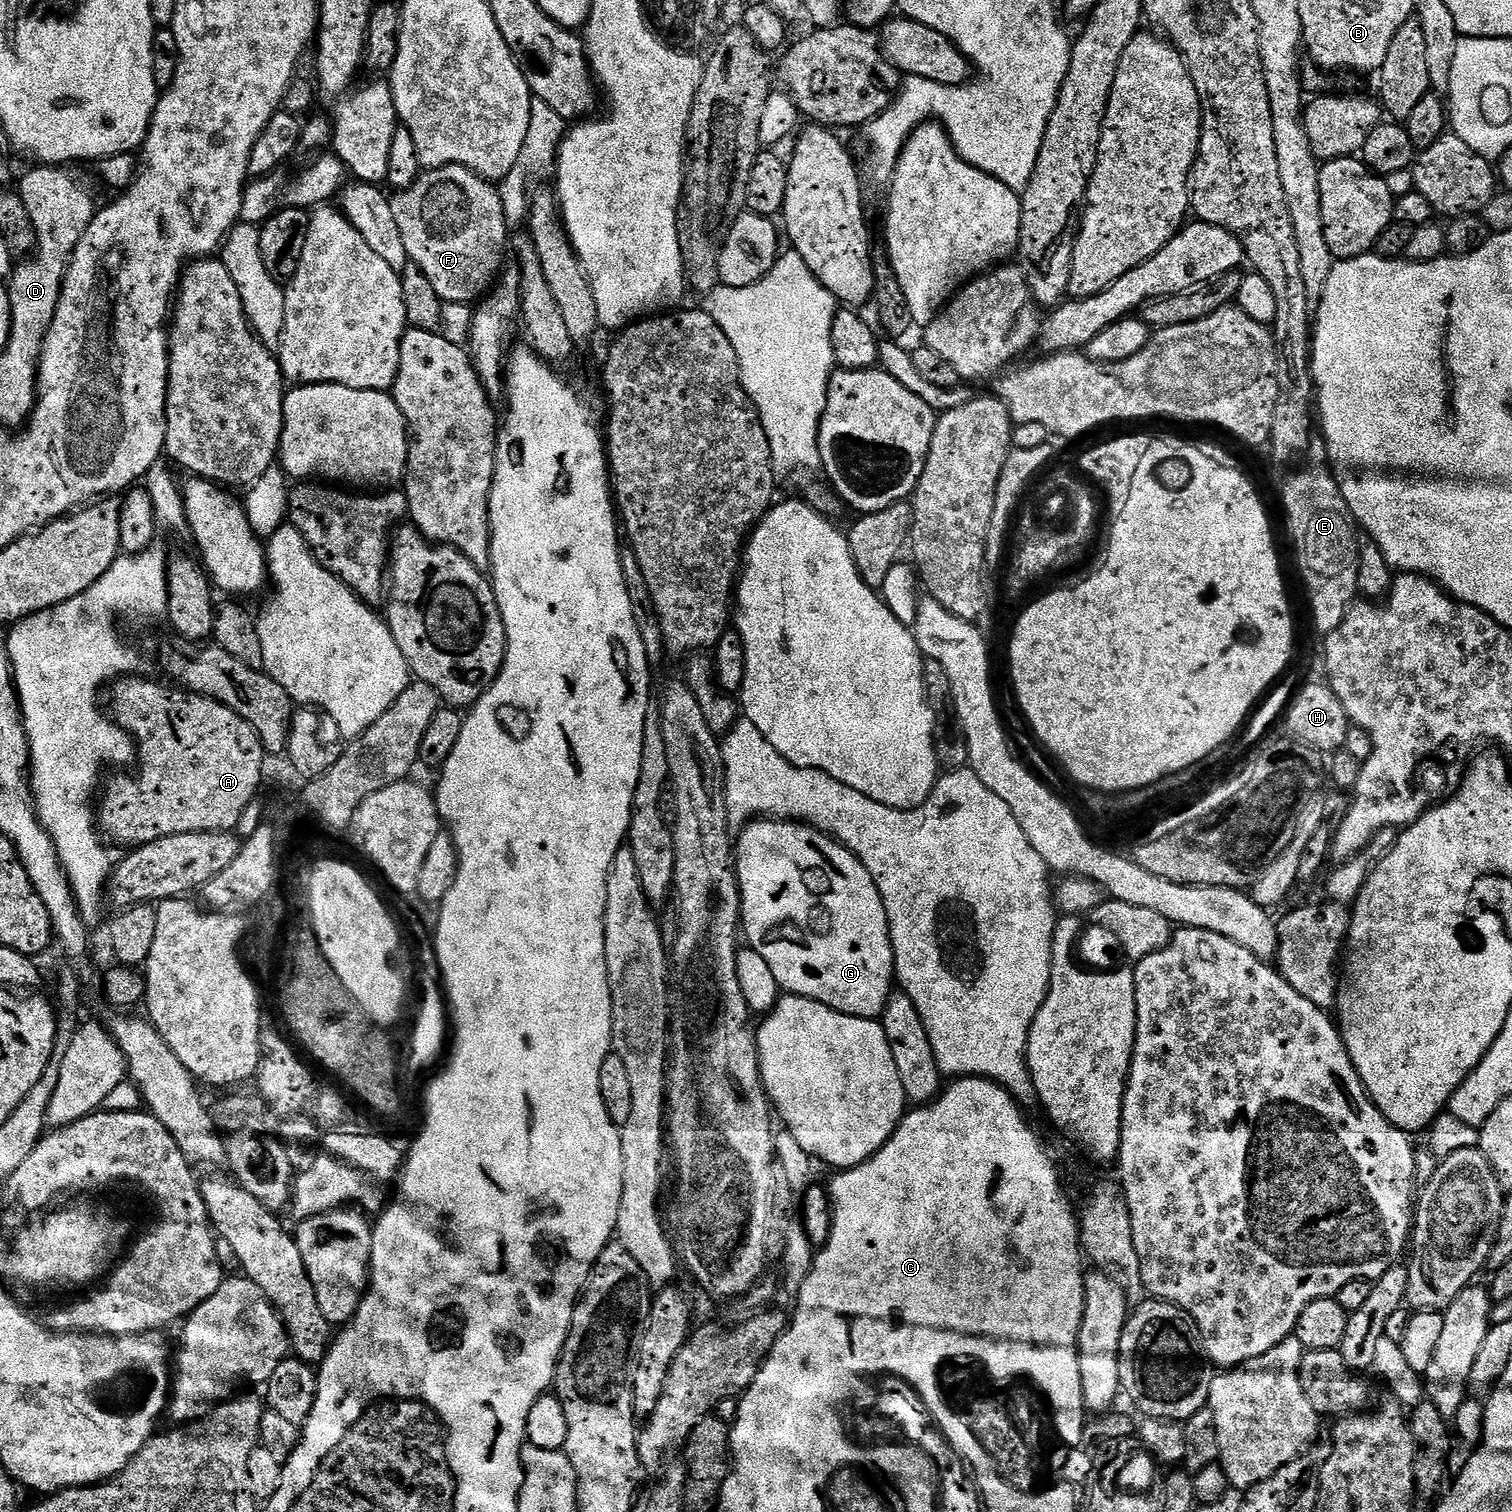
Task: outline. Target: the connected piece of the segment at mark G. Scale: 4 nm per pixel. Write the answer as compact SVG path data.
M757 818L751 824L745 824L739 829L738 839L734 844L734 863L736 865L736 880L740 884L740 919L742 921L742 936L747 947L758 950L766 963L770 965L770 974L780 984L785 993L794 996L805 996L811 1000L822 1002L834 1010L847 1016L857 1016L863 1020L874 1020L884 1015L884 1007L888 997L894 991L896 979L896 963L890 938L890 926L886 918L886 906L882 906L882 894L878 894L878 886L874 886L874 878L870 878L870 870L858 862L858 858L844 845L832 839L831 836L811 828L808 824L798 824L795 820L769 820Z

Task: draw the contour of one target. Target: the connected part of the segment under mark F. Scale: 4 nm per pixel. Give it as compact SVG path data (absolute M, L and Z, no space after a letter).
M457 164L429 168L409 188L397 191L391 202L409 261L438 290L441 300L472 304L497 283L505 267L504 251L510 248L510 229L495 183Z

